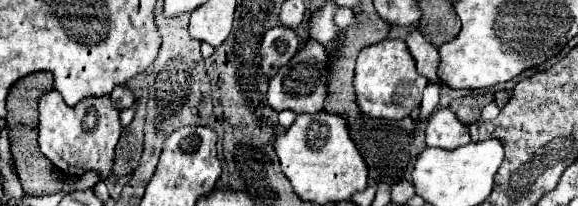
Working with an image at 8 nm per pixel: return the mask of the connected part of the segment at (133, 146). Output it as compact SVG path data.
M139 98L133 122L127 128L123 128L121 140L117 142L113 174L125 176L137 168L143 152L143 122L145 122L145 100Z

